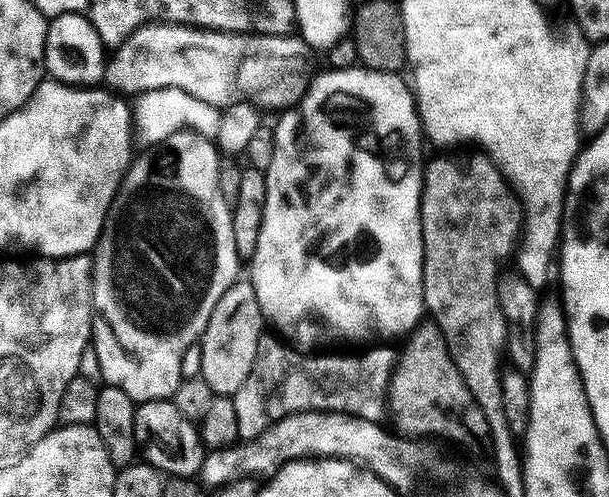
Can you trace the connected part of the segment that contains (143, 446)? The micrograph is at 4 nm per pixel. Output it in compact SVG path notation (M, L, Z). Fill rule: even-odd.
M144 400L135 409L135 443L142 459L171 478L191 478L196 475L205 455L203 441L196 425L186 420L171 400Z

